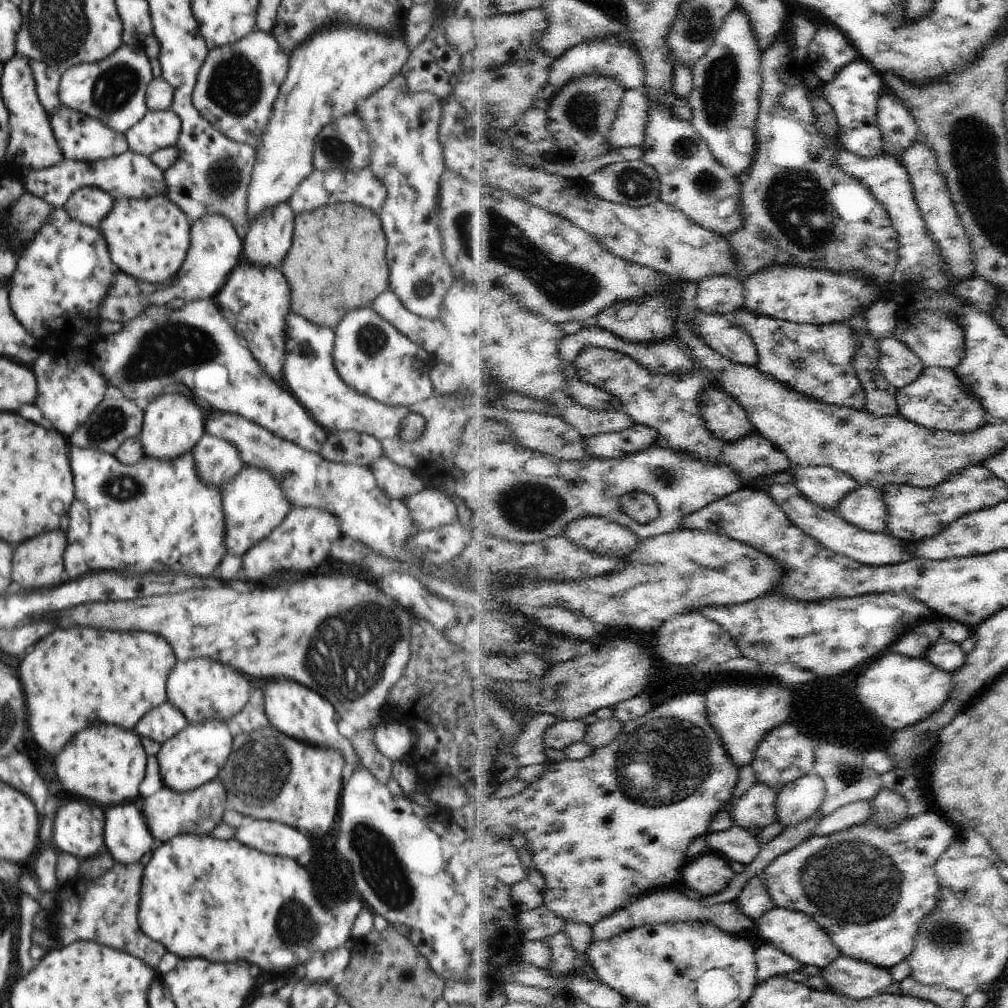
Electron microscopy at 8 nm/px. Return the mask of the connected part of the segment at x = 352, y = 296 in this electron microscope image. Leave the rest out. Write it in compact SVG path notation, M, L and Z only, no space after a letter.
M348 202L346 214L337 204L298 214L292 248L282 264L292 290L292 310L314 324L334 328L348 310L366 306L386 290L389 267L384 252L386 238L380 218L368 208Z

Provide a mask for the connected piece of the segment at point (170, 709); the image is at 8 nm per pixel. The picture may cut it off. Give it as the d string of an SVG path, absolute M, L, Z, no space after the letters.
M167 701L152 708L148 714L144 714L144 718L136 724L136 732L140 736L148 736L162 744L182 731L182 728L187 724L188 720L184 714Z

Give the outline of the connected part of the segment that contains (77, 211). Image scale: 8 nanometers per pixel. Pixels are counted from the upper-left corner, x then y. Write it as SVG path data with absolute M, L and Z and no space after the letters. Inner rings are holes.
M95 187L76 190L64 206L68 215L83 223L98 227L113 208L114 200L104 191Z

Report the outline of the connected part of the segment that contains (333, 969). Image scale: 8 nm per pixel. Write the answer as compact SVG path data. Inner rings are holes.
M350 945L326 953L318 951L304 965L305 978L311 982L328 983L334 974L344 971L349 966L350 958Z

